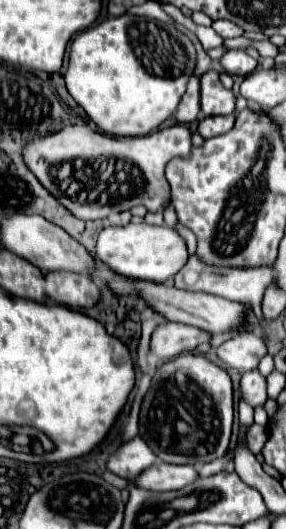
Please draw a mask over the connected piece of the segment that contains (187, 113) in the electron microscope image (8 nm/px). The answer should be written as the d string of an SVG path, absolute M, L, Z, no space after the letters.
M192 75L192 79L188 81L188 89L178 105L176 111L176 121L186 123L186 121L194 121L200 115L200 77Z

